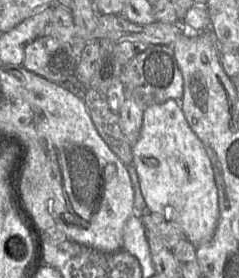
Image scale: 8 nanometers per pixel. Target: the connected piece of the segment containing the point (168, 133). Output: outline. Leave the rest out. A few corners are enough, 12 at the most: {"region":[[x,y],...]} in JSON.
{"region":[[179,101],[144,108],[132,154],[147,211],[196,246],[219,219]]}

